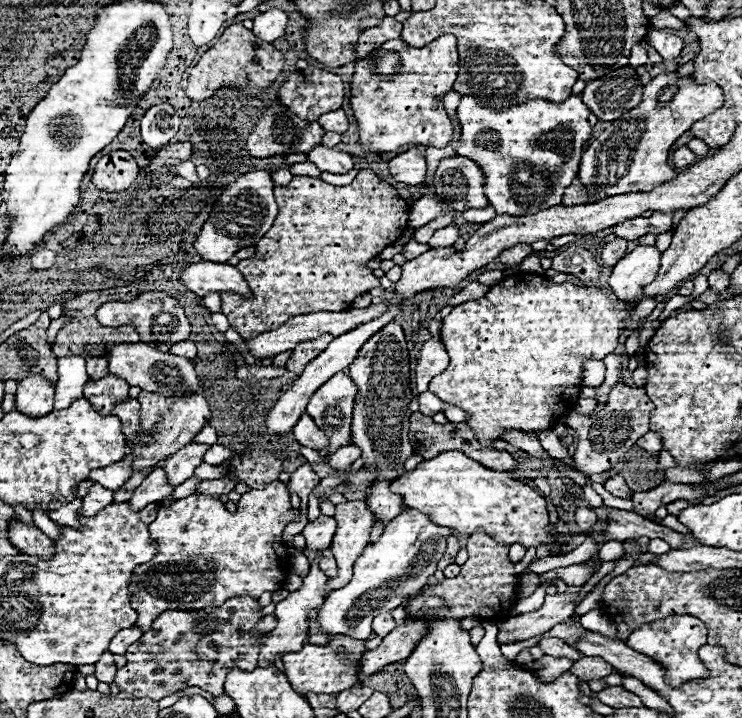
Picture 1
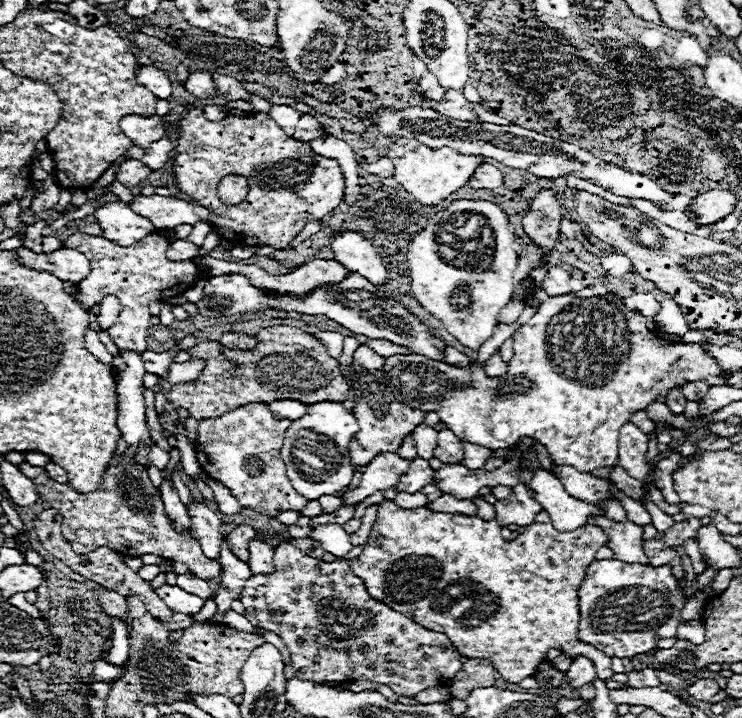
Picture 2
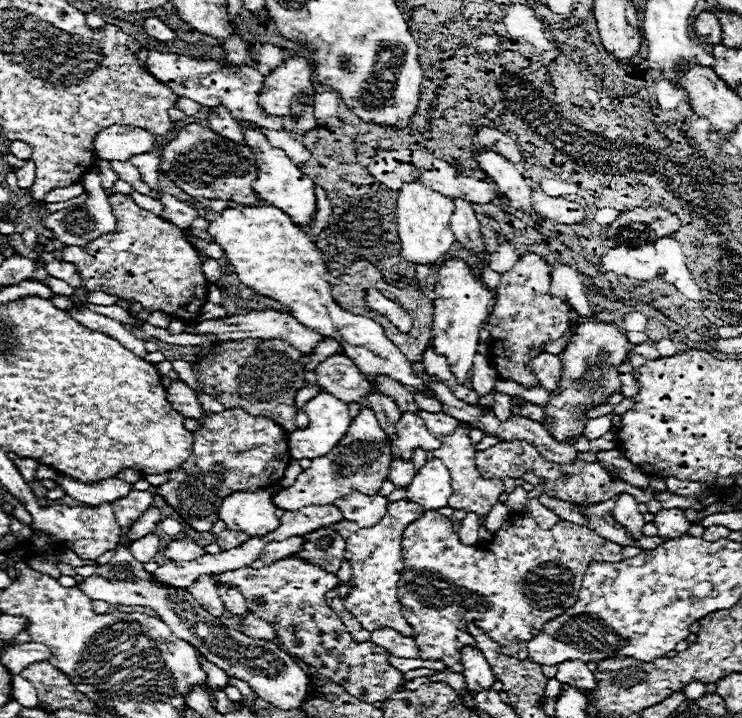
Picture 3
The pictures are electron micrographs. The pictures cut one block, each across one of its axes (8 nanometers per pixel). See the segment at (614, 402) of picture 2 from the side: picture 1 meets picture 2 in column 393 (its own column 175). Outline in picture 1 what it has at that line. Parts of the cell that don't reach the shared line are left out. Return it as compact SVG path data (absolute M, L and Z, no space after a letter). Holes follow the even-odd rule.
M134 342L134 344L114 344L108 356L110 362L110 374L116 374L124 378L130 386L140 386L142 390L154 392L154 394L186 394L198 386L194 366L188 358L180 358L168 352L160 352L152 348L146 342Z

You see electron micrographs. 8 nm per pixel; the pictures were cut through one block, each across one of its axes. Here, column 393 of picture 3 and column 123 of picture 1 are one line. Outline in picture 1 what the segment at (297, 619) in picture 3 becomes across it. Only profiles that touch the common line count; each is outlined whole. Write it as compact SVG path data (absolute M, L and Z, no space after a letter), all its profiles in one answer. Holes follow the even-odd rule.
M236 596L236 598L226 600L218 608L210 606L210 608L202 608L202 610L190 610L190 612L186 612L186 610L162 612L158 616L158 620L154 620L152 628L148 632L144 632L138 642L128 646L126 666L118 668L118 672L114 676L114 684L118 686L118 690L122 694L128 694L134 698L152 698L152 700L160 700L160 698L170 696L172 692L184 690L188 686L200 686L206 692L210 692L212 696L224 694L224 678L226 678L228 670L232 668L226 664L240 660L238 668L252 670L258 662L258 652L260 652L260 646L264 644L264 636L254 636L252 630L262 620L260 610L262 610L262 606L252 596Z

